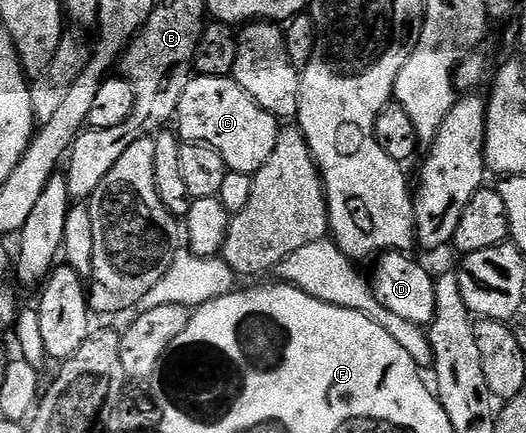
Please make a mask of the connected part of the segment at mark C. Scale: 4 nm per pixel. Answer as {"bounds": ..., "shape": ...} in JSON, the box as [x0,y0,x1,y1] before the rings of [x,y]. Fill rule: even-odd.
{"bounds":[174,74,282,175],"shape":[[[196,74],[186,84],[186,92],[182,92],[182,100],[176,109],[174,126],[183,141],[206,144],[210,148],[214,148],[214,152],[218,152],[218,156],[222,156],[222,160],[228,165],[229,170],[251,175],[257,174],[262,168],[262,164],[266,164],[266,160],[270,160],[270,152],[274,152],[274,144],[282,129],[281,123],[276,117],[262,109],[250,96],[246,96],[246,92],[236,83],[235,78],[231,76],[219,78],[205,74]]]}

